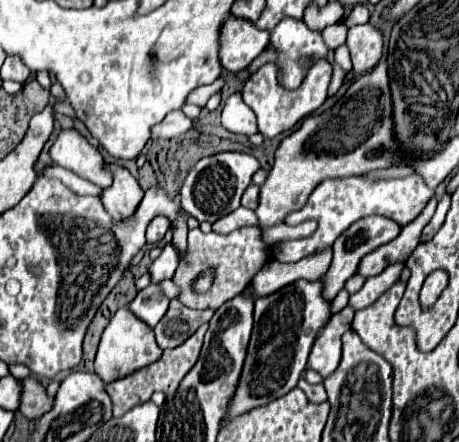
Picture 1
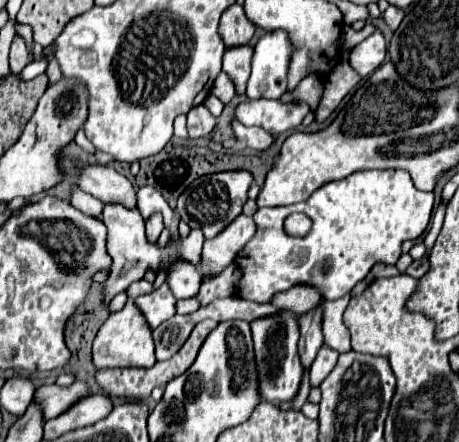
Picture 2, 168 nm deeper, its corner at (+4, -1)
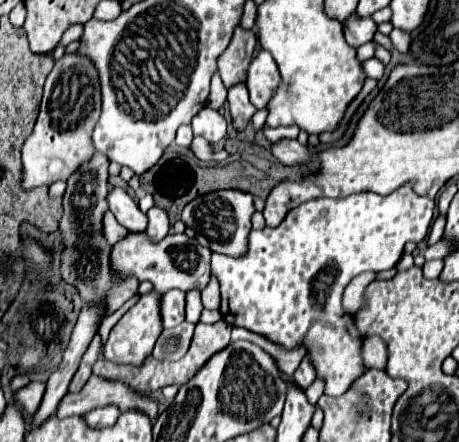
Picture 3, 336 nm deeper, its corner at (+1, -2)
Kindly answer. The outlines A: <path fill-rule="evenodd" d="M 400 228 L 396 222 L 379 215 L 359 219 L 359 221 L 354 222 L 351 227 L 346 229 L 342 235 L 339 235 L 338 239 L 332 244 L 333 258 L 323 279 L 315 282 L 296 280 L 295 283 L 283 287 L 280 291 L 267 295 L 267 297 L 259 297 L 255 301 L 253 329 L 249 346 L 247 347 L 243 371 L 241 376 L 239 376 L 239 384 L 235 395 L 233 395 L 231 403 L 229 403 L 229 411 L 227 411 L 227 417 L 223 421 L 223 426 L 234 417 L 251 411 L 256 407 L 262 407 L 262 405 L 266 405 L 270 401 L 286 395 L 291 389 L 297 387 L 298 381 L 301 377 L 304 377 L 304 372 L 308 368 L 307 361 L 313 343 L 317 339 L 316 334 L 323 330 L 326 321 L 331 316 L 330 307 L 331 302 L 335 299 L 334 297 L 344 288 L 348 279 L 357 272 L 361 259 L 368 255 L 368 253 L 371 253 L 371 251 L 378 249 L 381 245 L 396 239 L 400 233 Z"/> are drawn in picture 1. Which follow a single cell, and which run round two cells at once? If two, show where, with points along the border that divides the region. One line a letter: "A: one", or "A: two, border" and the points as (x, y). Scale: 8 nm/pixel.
A: two, border (322, 279), (321, 295), (330, 302)

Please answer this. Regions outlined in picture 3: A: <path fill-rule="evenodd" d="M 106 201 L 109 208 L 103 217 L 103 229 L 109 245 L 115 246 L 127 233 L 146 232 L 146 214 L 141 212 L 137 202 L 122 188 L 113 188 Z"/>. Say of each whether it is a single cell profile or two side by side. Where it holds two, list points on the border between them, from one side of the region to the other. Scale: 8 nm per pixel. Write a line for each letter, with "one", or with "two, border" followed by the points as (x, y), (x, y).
A: two, border (109, 209), (114, 218), (127, 232)

